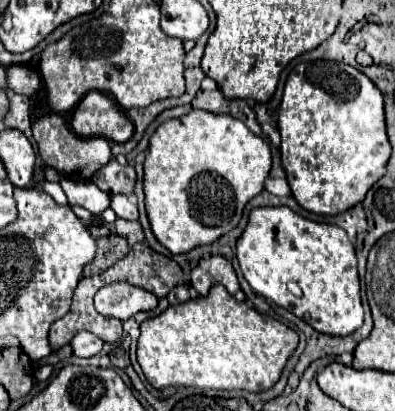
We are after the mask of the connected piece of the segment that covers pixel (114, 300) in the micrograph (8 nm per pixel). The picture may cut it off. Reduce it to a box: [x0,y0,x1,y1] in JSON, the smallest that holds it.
[94,284,158,320]

